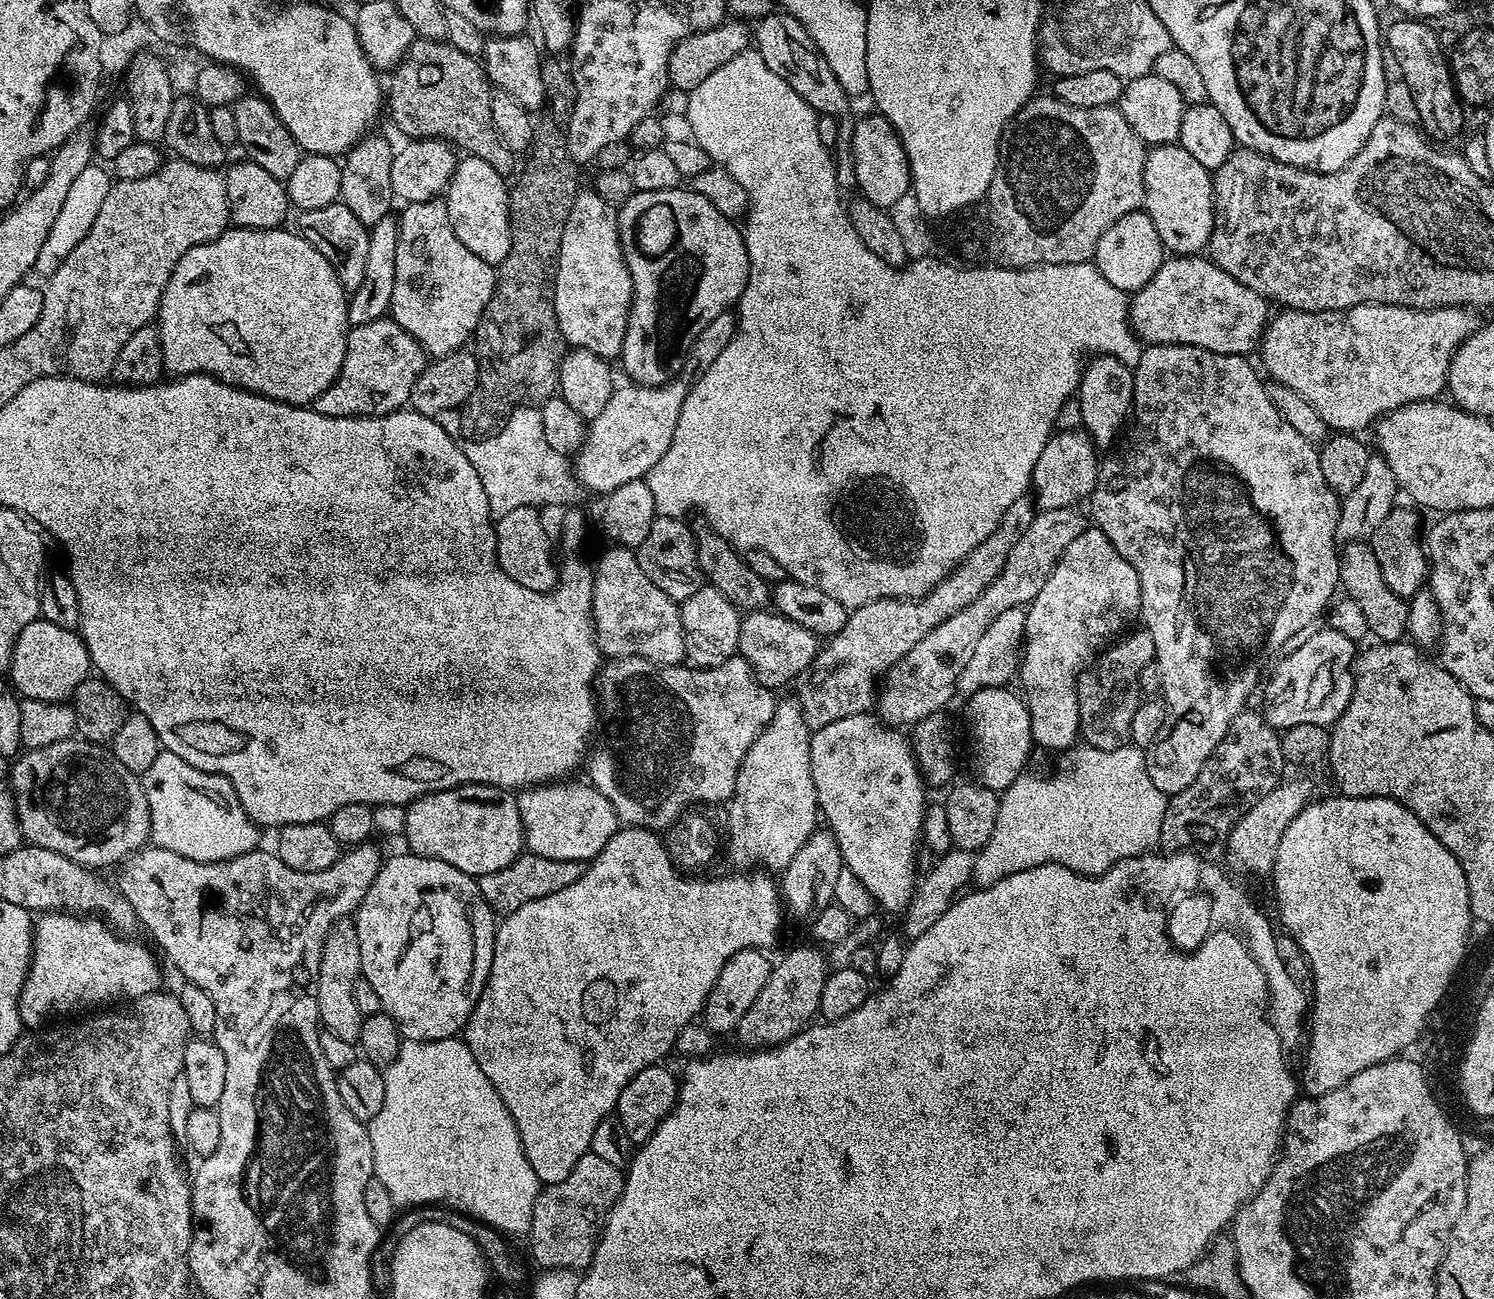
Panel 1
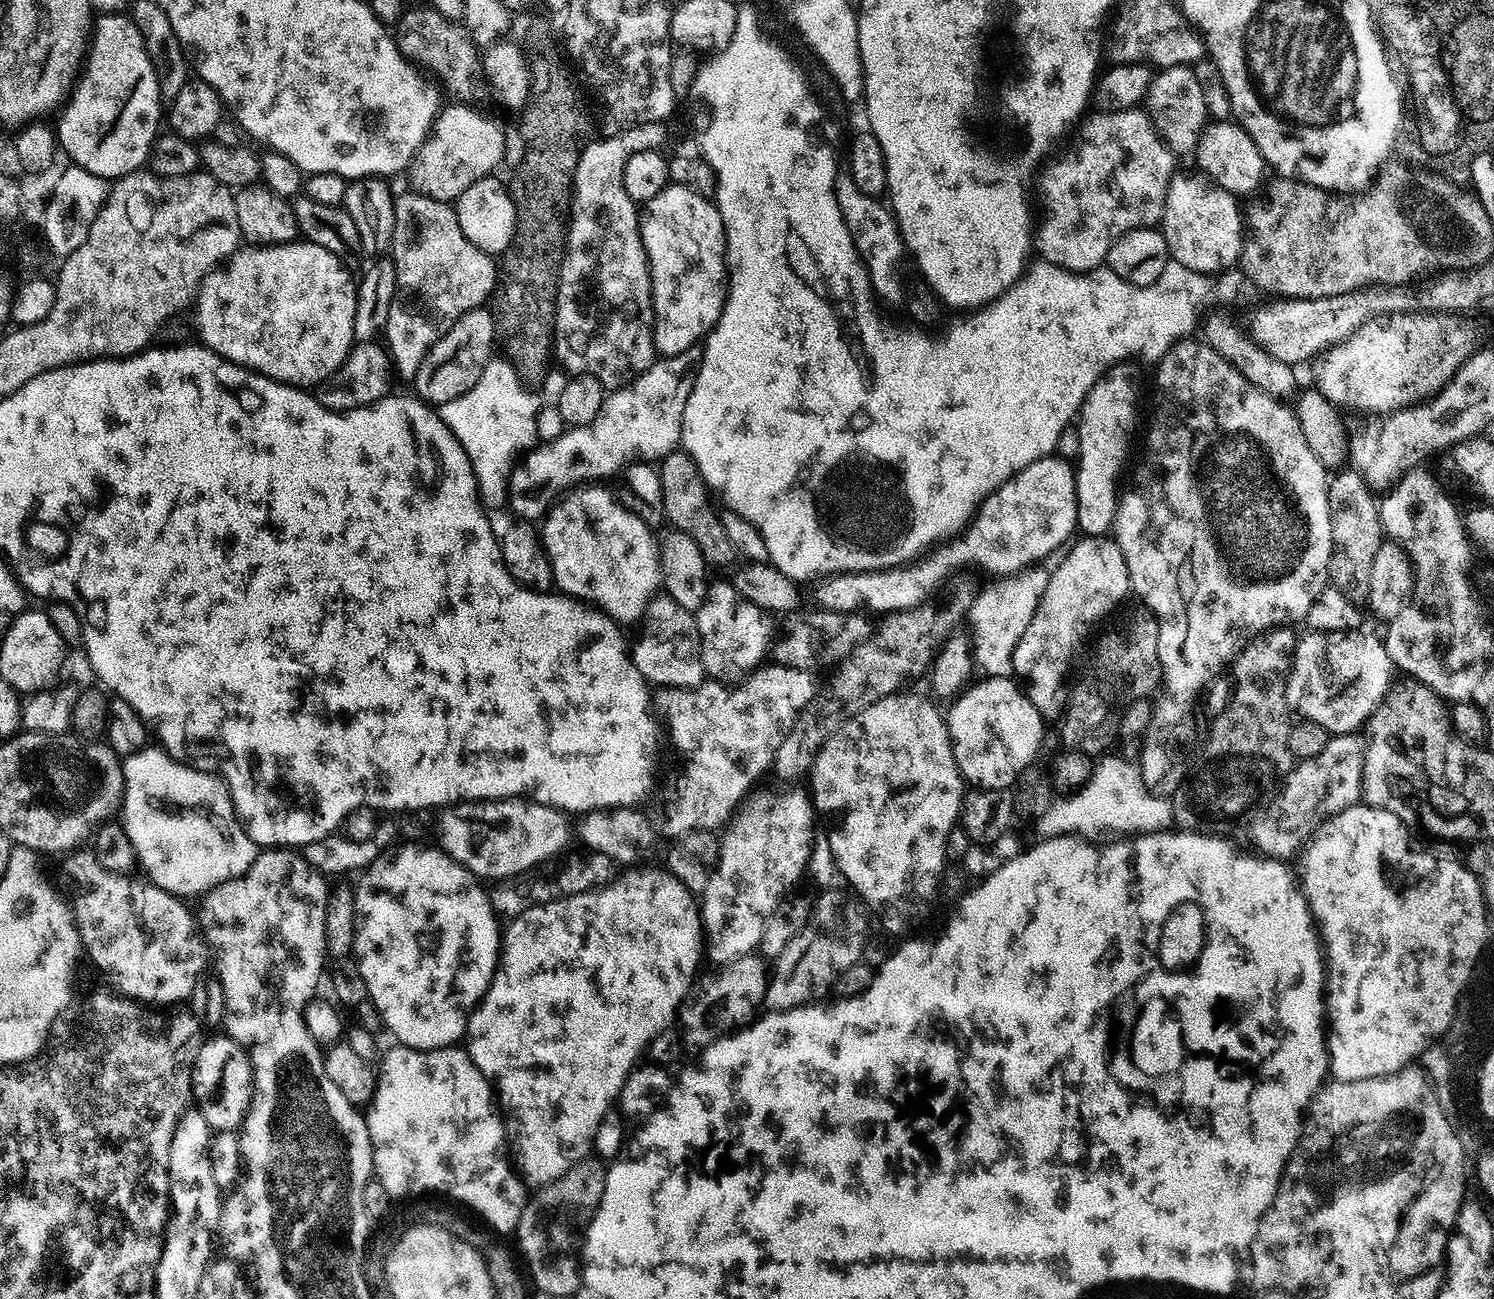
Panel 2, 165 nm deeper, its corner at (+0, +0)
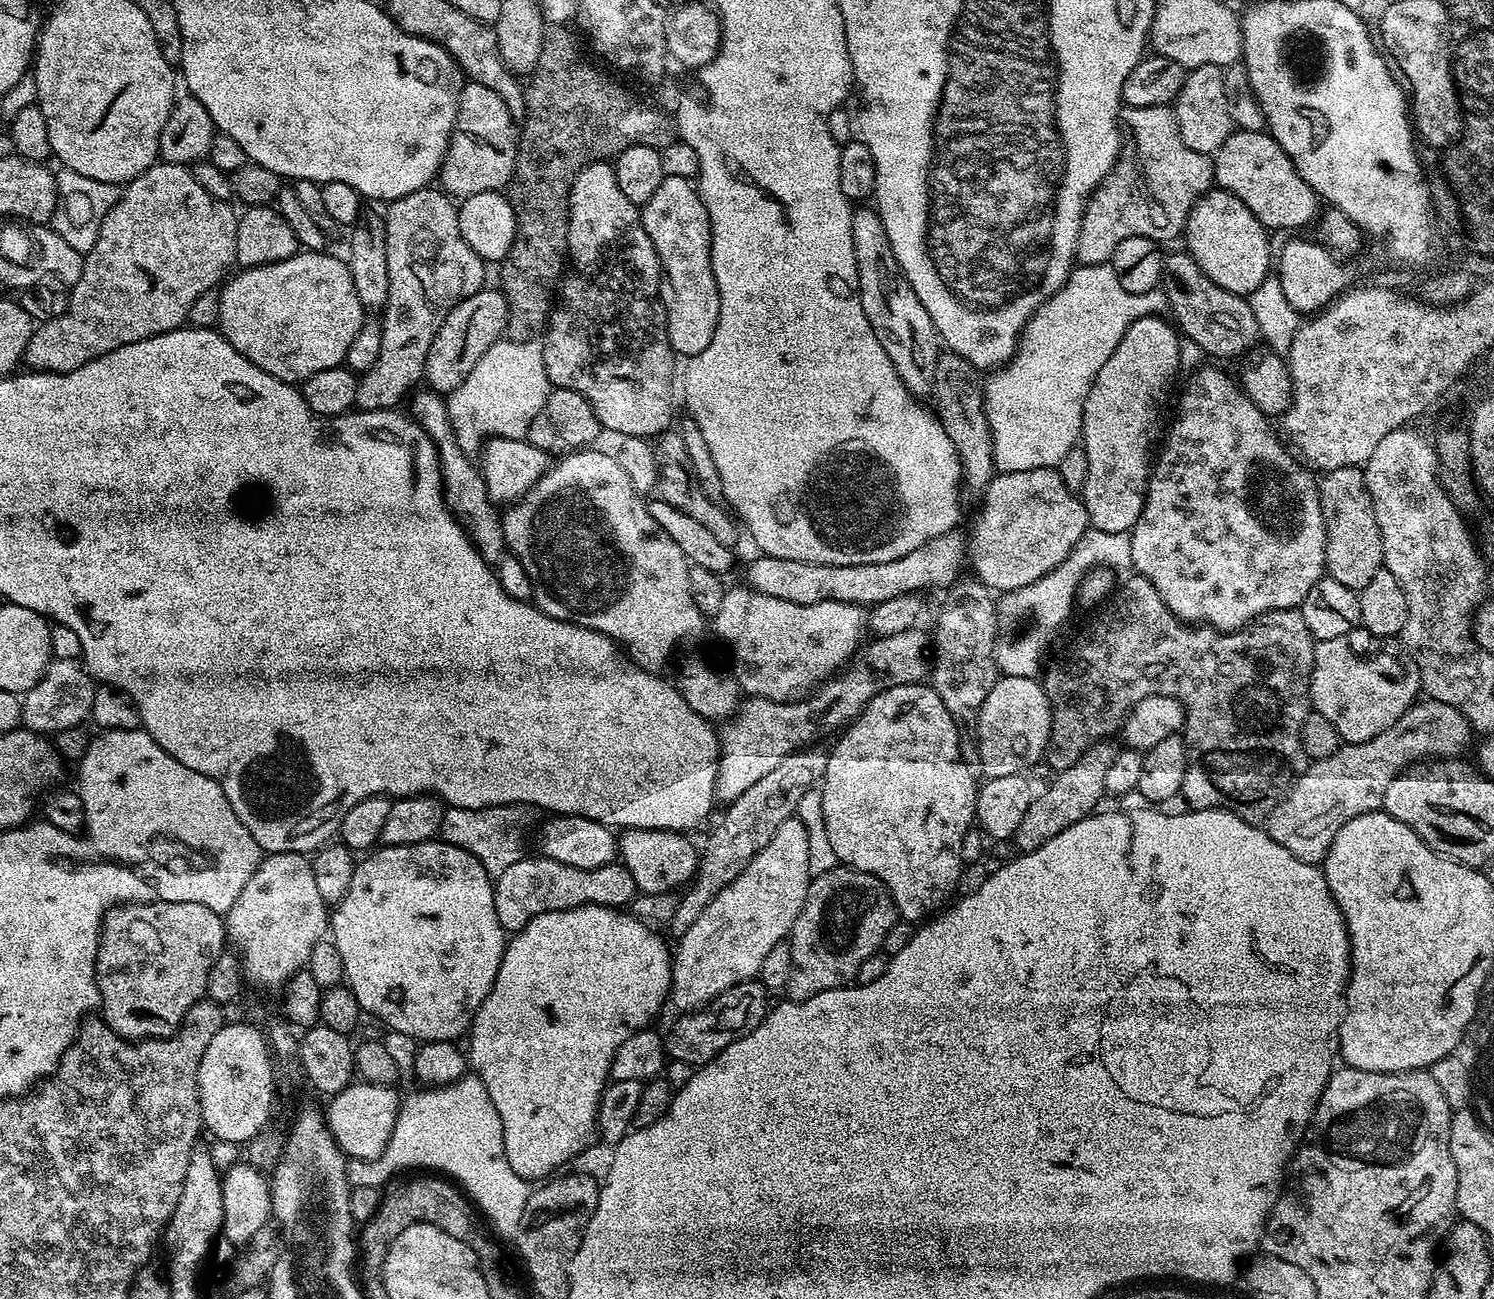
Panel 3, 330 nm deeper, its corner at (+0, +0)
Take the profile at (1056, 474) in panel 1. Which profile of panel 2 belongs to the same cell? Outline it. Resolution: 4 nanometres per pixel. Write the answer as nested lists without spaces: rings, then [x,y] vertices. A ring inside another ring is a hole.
[[[1055,454],[1044,456],[1038,462],[1030,462],[1030,466],[990,493],[977,508],[962,538],[953,538],[923,558],[899,568],[842,572],[839,576],[821,579],[815,585],[816,600],[820,603],[817,605],[826,612],[860,612],[865,604],[869,613],[879,614],[917,608],[931,597],[928,595],[940,583],[943,585],[949,577],[966,570],[964,568],[970,564],[978,564],[993,572],[991,575],[996,578],[1009,576],[1047,561],[1051,551],[1060,543],[1071,541],[1072,532],[1076,531],[1076,474],[1073,465]]]

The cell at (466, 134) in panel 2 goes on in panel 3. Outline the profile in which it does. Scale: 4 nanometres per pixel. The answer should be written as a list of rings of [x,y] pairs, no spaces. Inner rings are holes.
[[[471,82],[460,89],[456,124],[438,173],[439,187],[453,198],[499,192],[512,182],[512,173],[516,171],[518,128],[512,125],[512,112],[500,96],[503,95],[497,89]]]

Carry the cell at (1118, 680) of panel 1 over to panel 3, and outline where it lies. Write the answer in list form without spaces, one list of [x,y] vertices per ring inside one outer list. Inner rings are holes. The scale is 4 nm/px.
[[[1134,574],[1131,584],[1124,588],[1120,596],[1109,605],[1108,612],[1092,624],[1092,632],[1084,632],[1056,664],[1052,664],[1052,672],[1049,673],[1044,692],[1048,695],[1048,705],[1052,707],[1052,729],[1048,735],[1048,747],[1046,749],[1046,764],[1052,767],[1053,773],[1066,770],[1082,758],[1082,754],[1091,744],[1101,743],[1112,731],[1121,727],[1122,721],[1138,700],[1147,696],[1169,696],[1180,701],[1184,706],[1184,726],[1182,735],[1187,751],[1190,753],[1188,758],[1188,768],[1184,772],[1184,781],[1180,787],[1181,793],[1189,809],[1206,810],[1207,808],[1226,808],[1240,816],[1246,822],[1259,825],[1267,821],[1268,815],[1288,797],[1290,789],[1296,785],[1296,779],[1308,769],[1309,758],[1302,750],[1302,722],[1306,722],[1310,711],[1310,701],[1308,699],[1308,678],[1312,675],[1312,650],[1314,647],[1314,637],[1312,631],[1306,626],[1306,622],[1301,618],[1299,611],[1294,608],[1269,612],[1267,616],[1257,619],[1255,622],[1237,628],[1235,632],[1220,632],[1217,628],[1207,626],[1193,626],[1183,620],[1176,619],[1171,610],[1162,600],[1162,594],[1149,582],[1145,576]]]

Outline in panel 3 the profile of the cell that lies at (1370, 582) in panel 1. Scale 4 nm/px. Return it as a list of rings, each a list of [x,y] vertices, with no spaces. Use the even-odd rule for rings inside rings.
[[[1356,466],[1330,468],[1319,477],[1318,487],[1326,530],[1324,567],[1327,575],[1333,576],[1347,588],[1365,588],[1370,578],[1374,578],[1374,574],[1384,567],[1384,551],[1364,473]]]

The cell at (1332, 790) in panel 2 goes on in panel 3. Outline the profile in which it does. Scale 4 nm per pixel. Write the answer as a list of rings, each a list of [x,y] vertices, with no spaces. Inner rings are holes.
[[[1431,698],[1417,699],[1394,726],[1382,730],[1374,739],[1361,744],[1345,743],[1330,758],[1311,761],[1288,797],[1268,815],[1266,831],[1278,846],[1286,846],[1294,858],[1319,865],[1338,830],[1350,818],[1383,809],[1386,786],[1394,777],[1425,758],[1459,757],[1473,736],[1472,725],[1454,706]]]

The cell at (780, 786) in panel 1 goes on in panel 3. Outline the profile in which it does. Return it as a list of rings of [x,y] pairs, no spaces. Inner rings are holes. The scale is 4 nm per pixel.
[[[798,818],[782,822],[764,849],[679,937],[680,945],[675,945],[672,957],[671,1007],[681,1008],[684,1014],[695,1012],[730,986],[757,979],[766,954],[789,939],[811,879],[806,826]]]

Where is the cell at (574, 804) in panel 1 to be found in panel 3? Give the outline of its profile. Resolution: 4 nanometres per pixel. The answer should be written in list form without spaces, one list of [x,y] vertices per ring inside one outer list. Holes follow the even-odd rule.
[[[625,828],[618,836],[618,856],[624,867],[630,870],[637,889],[643,895],[653,896],[663,892],[676,892],[685,886],[691,885],[696,875],[696,870],[700,866],[697,845],[695,848],[688,839],[687,835],[679,832],[670,832],[662,828]]]

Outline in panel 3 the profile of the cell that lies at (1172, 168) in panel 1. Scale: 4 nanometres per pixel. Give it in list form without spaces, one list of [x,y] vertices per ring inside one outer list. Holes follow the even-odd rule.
[[[1216,186],[1200,197],[1190,210],[1188,220],[1184,223],[1182,240],[1188,243],[1188,255],[1194,258],[1194,262],[1209,278],[1222,286],[1222,290],[1248,298],[1262,286],[1268,264],[1274,260],[1268,236],[1269,229],[1260,224],[1254,214],[1250,214],[1241,200]]]

